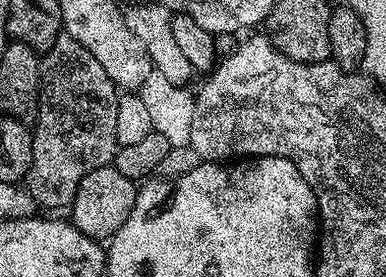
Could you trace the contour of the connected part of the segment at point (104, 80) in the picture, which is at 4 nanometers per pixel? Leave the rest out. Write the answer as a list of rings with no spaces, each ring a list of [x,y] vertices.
[[[61,33],[40,61],[40,102],[32,133],[32,160],[22,183],[39,208],[71,208],[86,173],[109,166],[116,158],[117,85],[106,69],[74,37]]]

